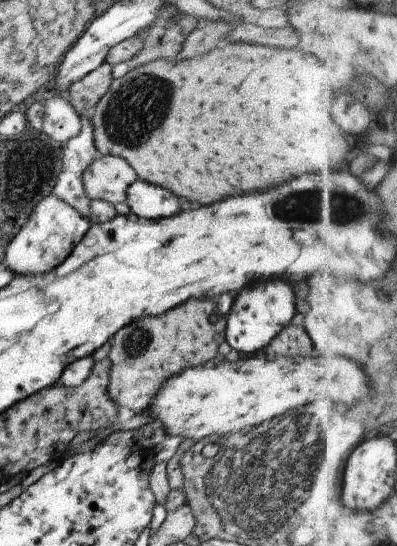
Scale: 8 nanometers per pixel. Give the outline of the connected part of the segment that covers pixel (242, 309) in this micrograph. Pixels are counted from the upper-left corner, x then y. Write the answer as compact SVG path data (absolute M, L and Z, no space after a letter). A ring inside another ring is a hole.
M281 280L255 284L251 288L245 288L239 294L239 306L237 306L237 298L233 300L231 310L226 317L226 340L233 350L243 354L253 354L265 348L287 324L290 324L294 314L295 296L289 284ZM237 310L239 310L239 316L237 316Z

